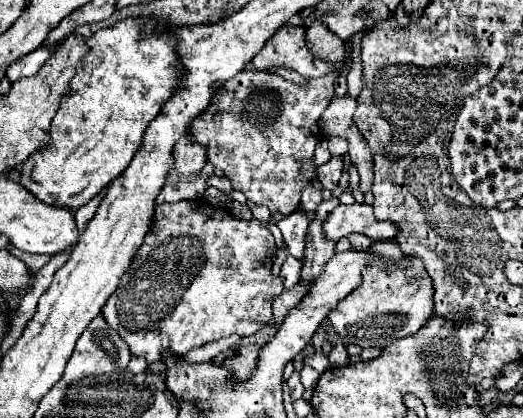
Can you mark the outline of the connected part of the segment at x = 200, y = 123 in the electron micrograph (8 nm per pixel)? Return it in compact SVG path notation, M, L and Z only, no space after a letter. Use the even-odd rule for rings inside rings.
M240 71L214 91L210 105L190 123L186 137L206 147L208 163L224 171L232 189L242 191L254 205L266 205L272 213L286 217L300 207L300 193L316 173L312 157L314 147L320 141L318 119L334 97L336 83L338 75L308 79L306 85L298 85L268 71Z

